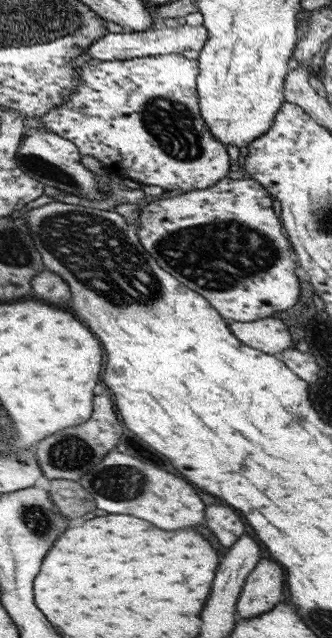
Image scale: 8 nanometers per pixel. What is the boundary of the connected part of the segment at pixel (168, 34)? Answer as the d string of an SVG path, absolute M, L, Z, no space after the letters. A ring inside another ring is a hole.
M187 24L179 27L169 27L160 25L143 32L125 32L122 34L110 34L98 39L89 48L83 51L88 54L92 61L111 61L111 60L131 60L143 56L155 56L169 54L173 52L180 54L183 51L199 51L203 49L207 41L207 31L203 25L189 26Z

